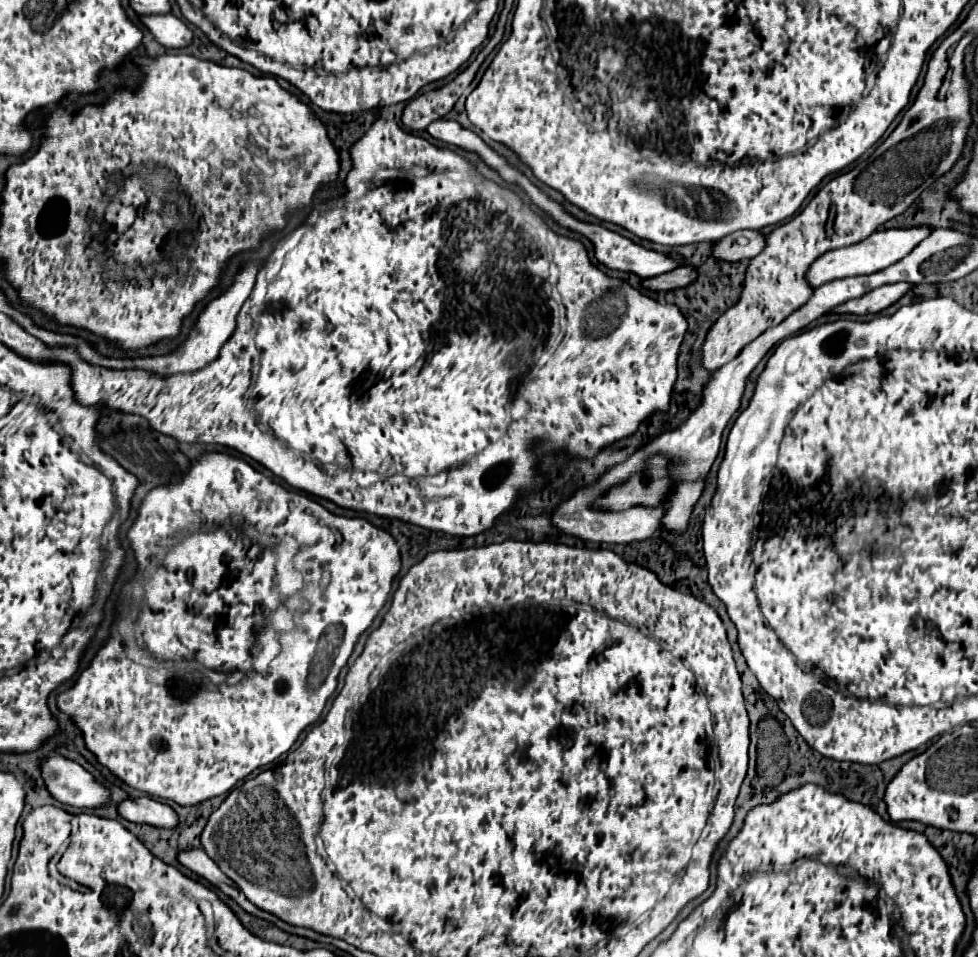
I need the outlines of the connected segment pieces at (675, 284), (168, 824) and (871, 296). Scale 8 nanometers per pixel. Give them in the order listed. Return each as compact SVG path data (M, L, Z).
M687 264L687 266L679 266L671 272L665 272L661 276L647 278L641 282L641 286L647 290L653 290L653 292L669 292L669 290L675 290L675 288L681 288L681 286L693 282L693 276L697 276L697 272L695 272L695 268L691 268Z
M149 796L127 798L117 806L119 816L137 824L151 824L159 828L173 828L177 824L177 814L167 806Z
M887 284L881 288L875 288L867 294L863 294L861 298L853 298L847 300L845 304L835 306L831 312L835 314L877 314L885 308L889 308L891 304L895 304L895 300L899 300L907 290L911 288L911 284Z

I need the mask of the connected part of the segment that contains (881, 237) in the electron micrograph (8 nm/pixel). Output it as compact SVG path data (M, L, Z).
M893 228L893 230L883 230L883 232L873 232L869 238L853 244L853 246L847 246L847 248L837 248L837 250L829 250L825 254L821 254L807 270L805 278L807 278L807 284L817 288L825 282L831 282L831 280L837 280L837 278L849 278L849 276L855 276L855 274L873 274L873 272L879 272L891 264L895 264L897 260L901 260L903 256L907 256L921 240L925 240L925 236L929 236L929 228L909 228L909 230L899 230L899 228Z

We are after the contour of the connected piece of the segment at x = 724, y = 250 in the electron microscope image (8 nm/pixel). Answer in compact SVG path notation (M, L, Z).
M731 232L721 240L713 242L711 256L723 262L741 262L751 260L761 252L765 244L765 236L759 232Z

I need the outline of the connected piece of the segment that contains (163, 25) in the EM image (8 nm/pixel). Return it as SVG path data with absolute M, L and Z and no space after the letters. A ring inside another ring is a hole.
M171 12L169 14L145 14L145 16L139 16L139 20L153 34L155 42L159 42L165 48L183 48L193 40L191 30Z

